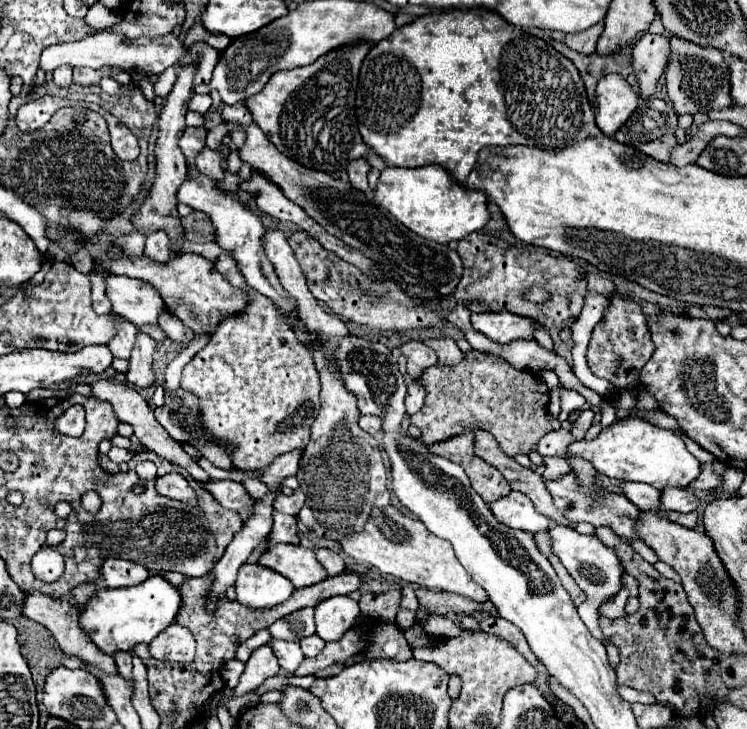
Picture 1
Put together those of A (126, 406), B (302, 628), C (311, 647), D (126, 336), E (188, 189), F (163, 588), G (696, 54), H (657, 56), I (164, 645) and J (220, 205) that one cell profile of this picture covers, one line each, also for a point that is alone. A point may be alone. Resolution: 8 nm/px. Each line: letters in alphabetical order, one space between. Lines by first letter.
A
B
C
D
E J
F
G
H
I

